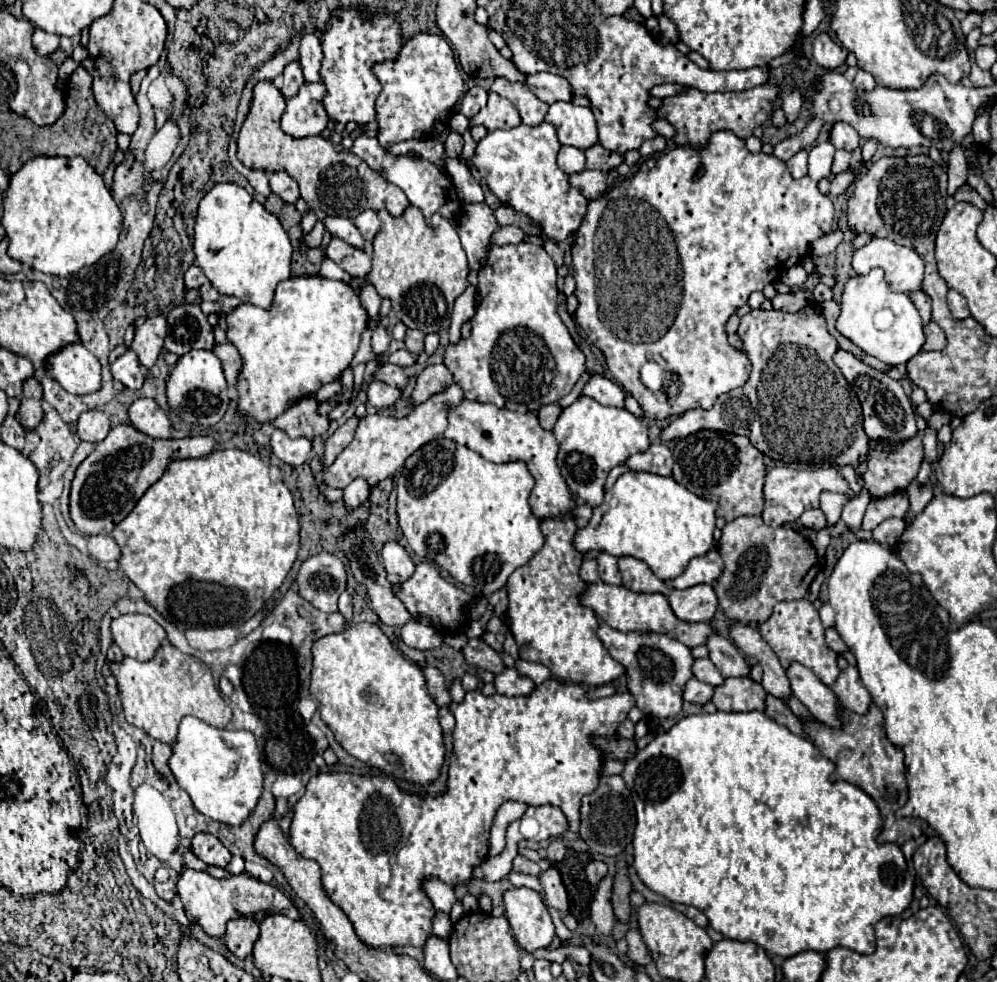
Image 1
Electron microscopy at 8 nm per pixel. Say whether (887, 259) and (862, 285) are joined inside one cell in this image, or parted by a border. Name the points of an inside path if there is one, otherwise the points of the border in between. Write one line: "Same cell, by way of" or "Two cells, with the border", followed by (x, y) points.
Two cells, with the border (857, 275), (868, 274), (873, 268), (882, 268), (885, 275), (885, 280), (887, 281), (889, 288), (893, 292), (909, 295)

